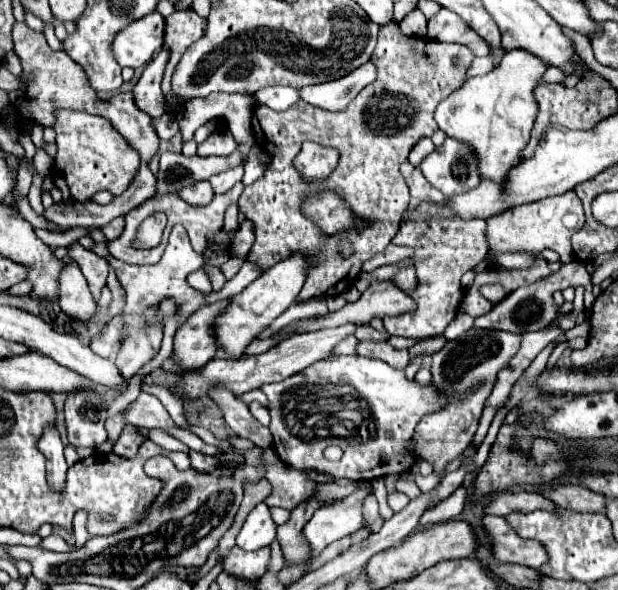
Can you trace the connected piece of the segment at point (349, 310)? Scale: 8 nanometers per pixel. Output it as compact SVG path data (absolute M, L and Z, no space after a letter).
M372 280L372 284L362 292L362 298L358 302L348 304L338 312L322 316L320 322L316 322L316 326L308 326L308 330L300 330L300 334L316 332L332 326L344 326L348 322L368 324L372 316L378 318L398 316L414 308L416 304L412 302L412 298L404 294L396 284L392 284L390 280Z

